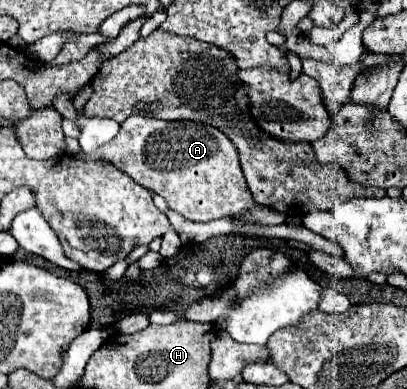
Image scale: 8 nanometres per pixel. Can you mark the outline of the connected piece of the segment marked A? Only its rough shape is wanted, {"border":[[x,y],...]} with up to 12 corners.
{"border":[[132,115],[106,157],[188,221],[260,207],[210,125]]}

